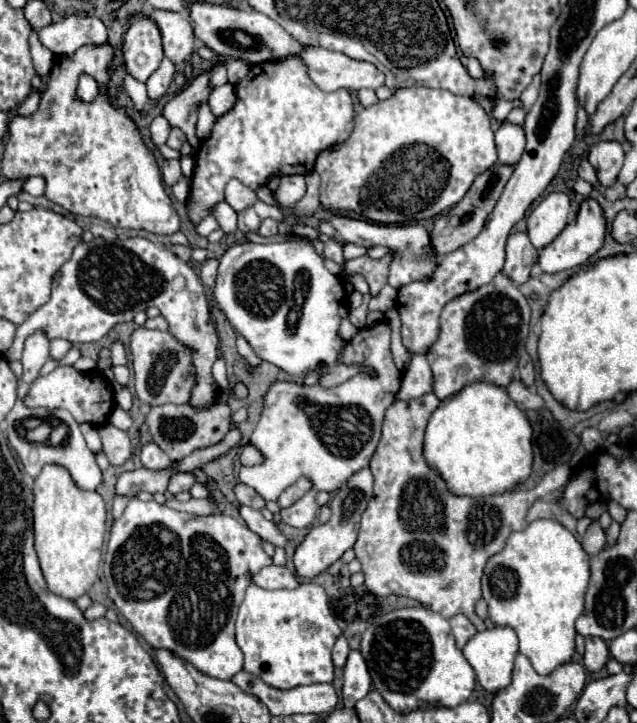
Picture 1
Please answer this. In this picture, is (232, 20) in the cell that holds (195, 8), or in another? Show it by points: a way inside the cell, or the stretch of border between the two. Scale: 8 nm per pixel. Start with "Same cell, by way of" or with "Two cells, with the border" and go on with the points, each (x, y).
Same cell, by way of (219, 18)

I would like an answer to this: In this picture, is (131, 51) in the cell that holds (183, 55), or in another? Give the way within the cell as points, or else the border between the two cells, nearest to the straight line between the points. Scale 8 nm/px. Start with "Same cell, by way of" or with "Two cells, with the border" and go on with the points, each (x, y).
Two cells, with the border (148, 12), (150, 19), (153, 19), (156, 22), (156, 25), (158, 25), (158, 27), (160, 28), (165, 56)

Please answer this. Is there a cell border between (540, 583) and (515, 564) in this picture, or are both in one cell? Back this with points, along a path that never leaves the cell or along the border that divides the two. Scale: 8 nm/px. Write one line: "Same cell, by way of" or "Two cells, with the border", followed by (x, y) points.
Same cell, by way of (527, 571)

